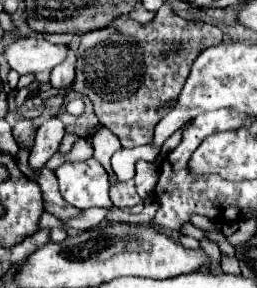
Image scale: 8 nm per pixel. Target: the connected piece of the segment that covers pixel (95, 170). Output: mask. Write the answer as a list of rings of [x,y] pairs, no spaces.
[[[87,159],[83,163],[63,163],[55,175],[59,179],[61,195],[69,205],[77,209],[113,207],[109,199],[107,171],[99,161]]]

